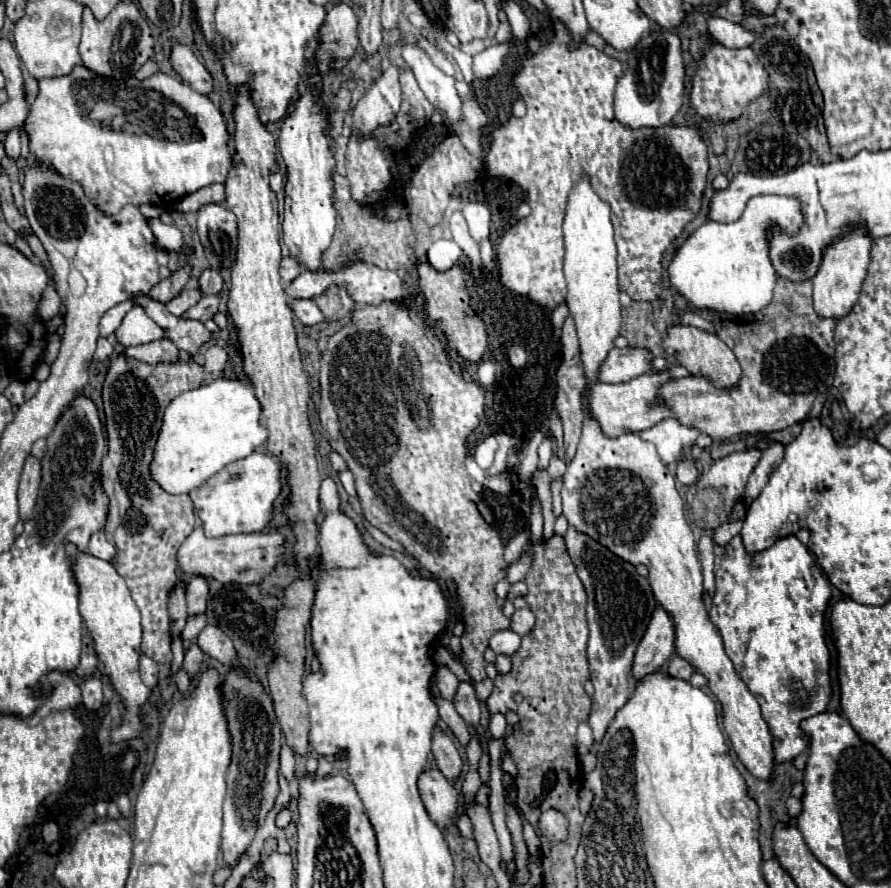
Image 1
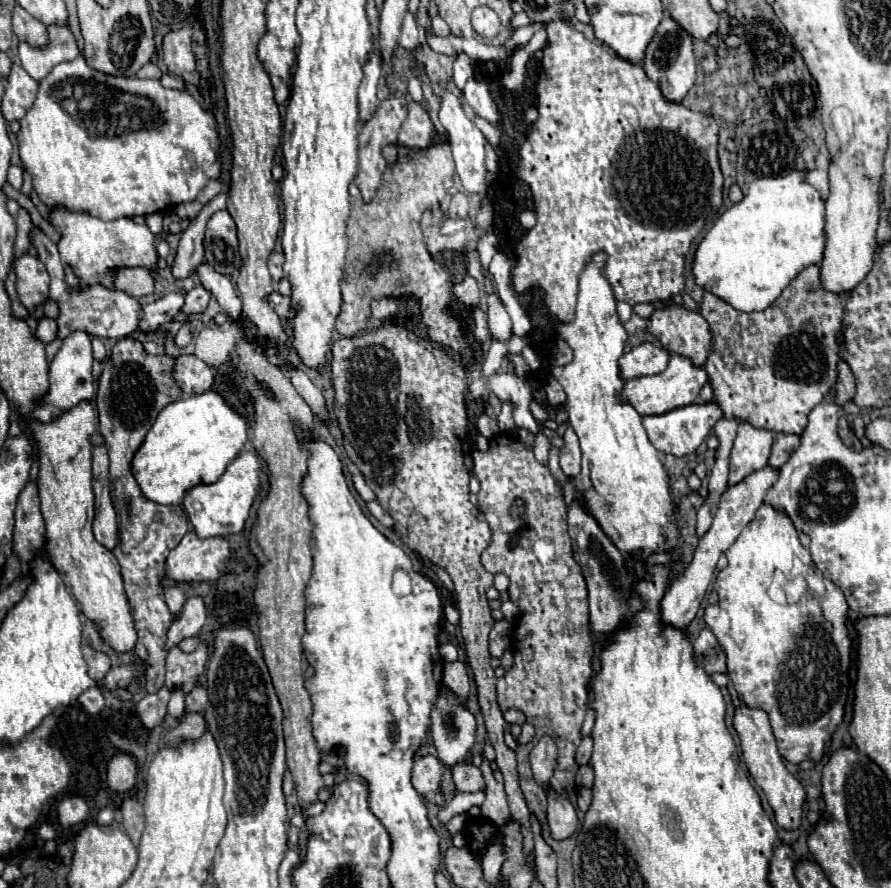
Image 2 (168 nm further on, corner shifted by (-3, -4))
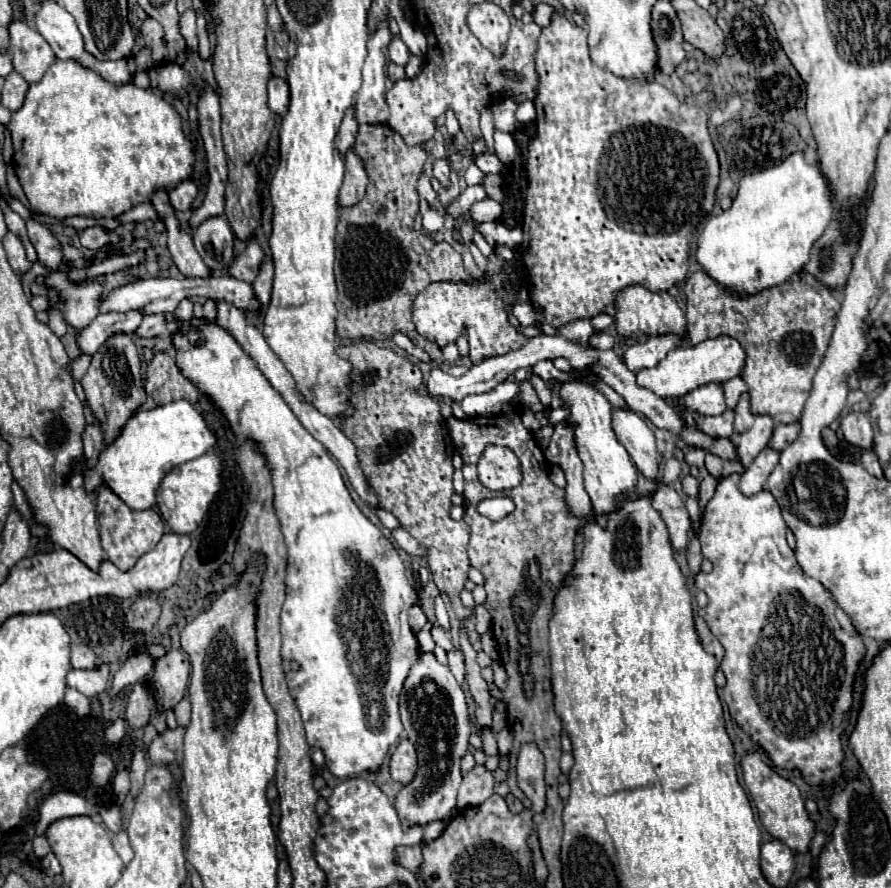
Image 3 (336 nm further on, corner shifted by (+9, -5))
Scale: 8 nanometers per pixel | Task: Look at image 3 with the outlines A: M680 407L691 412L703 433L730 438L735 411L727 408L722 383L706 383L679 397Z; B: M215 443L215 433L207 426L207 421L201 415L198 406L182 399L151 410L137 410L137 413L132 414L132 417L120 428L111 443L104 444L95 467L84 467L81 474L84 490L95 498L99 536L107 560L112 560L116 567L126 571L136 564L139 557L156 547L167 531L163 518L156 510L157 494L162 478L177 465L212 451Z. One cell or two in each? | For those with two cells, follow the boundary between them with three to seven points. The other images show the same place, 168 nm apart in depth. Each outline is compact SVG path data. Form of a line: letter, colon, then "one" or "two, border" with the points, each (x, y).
A: two, border (726, 407), (722, 412), (715, 415), (702, 414), (699, 411), (691, 412)
B: two, border (95, 495), (96, 490), (101, 485), (105, 485), (133, 509), (155, 508)

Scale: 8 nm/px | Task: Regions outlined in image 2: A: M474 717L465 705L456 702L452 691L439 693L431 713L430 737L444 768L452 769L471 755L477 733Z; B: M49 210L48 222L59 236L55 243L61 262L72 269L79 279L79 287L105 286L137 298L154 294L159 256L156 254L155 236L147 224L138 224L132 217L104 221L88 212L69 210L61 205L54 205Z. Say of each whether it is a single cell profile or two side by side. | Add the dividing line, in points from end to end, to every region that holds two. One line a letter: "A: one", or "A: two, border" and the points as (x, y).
A: one
B: two, border (154, 279), (144, 268), (122, 268), (114, 276), (113, 284), (115, 288)

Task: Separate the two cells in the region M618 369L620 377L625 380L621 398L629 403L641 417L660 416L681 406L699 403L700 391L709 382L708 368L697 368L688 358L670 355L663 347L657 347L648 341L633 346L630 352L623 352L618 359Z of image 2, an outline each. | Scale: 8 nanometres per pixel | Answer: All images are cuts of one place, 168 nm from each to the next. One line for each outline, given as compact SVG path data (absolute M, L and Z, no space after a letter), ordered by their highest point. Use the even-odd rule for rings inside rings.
M644 341L632 347L630 352L623 352L618 359L618 369L620 370L620 377L625 381L632 380L632 378L638 378L642 376L653 376L654 374L660 374L668 366L670 353L664 350L663 347L657 347Z
M670 355L668 366L660 374L625 381L621 398L629 403L641 417L660 416L681 406L699 403L700 391L707 382L709 382L708 368L697 368L688 358Z

